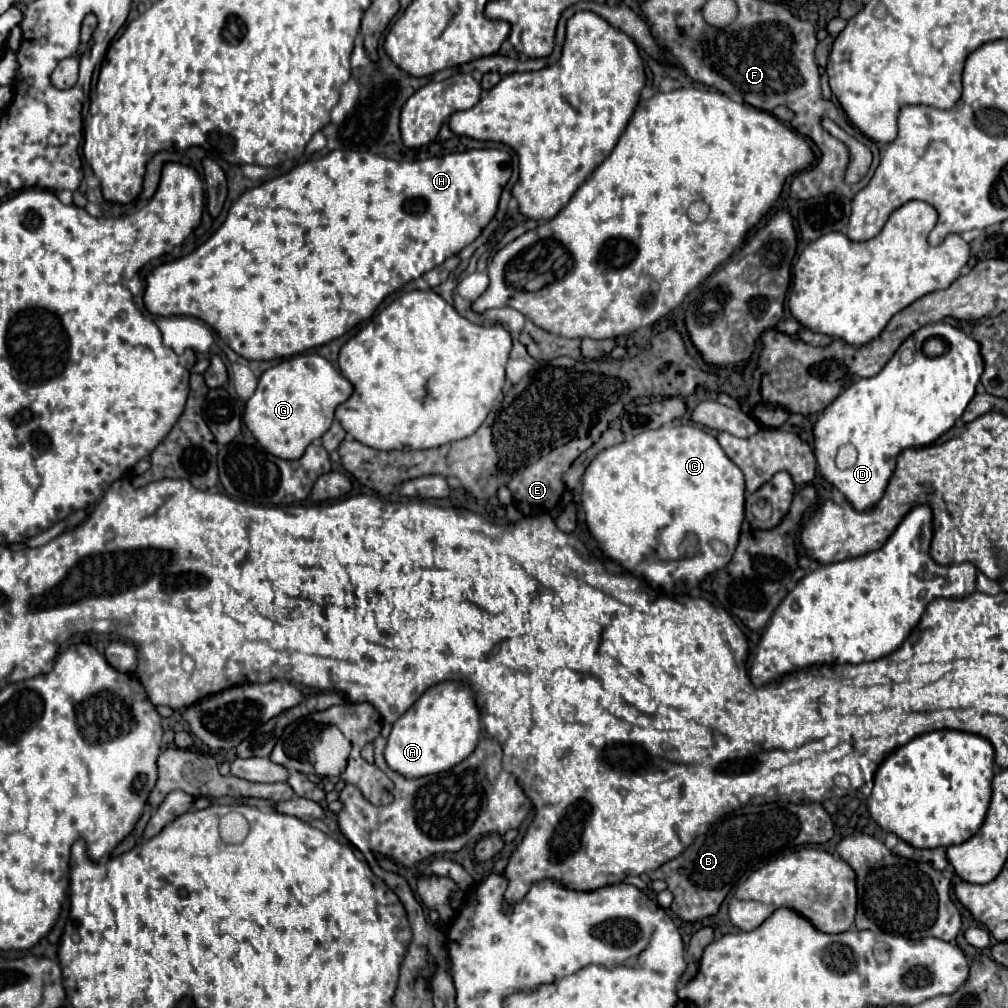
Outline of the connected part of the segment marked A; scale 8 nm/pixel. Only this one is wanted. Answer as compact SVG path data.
M453 681L437 683L429 687L419 697L419 701L393 723L383 753L385 763L395 773L409 779L449 771L465 757L469 757L469 753L473 753L479 741L479 727L479 711L475 707L475 699L469 685Z

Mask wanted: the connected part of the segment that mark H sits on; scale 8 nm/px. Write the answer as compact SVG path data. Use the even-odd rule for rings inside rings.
M471 149L465 153L451 153L445 157L431 157L425 160L395 161L385 159L379 155L373 155L369 151L334 150L325 157L319 157L315 161L307 161L303 165L297 165L289 173L265 181L259 187L253 187L245 191L229 209L229 215L225 223L193 253L175 259L171 263L159 265L155 271L149 273L145 279L145 293L143 303L149 313L153 315L189 315L205 321L209 327L213 327L219 337L241 357L245 359L259 359L259 361L271 361L279 357L291 357L297 353L303 353L307 349L325 345L337 337L341 337L345 331L355 327L357 323L365 321L373 315L377 305L381 301L401 289L405 283L419 279L423 273L431 271L433 265L441 265L447 257L457 255L463 247L473 243L481 229L493 219L499 203L499 195L503 187L507 185L511 177L511 157L507 151L501 149Z

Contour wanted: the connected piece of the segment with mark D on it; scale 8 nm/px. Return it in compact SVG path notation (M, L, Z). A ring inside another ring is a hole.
M929 323L913 333L905 347L911 347L911 343L917 351L909 365L899 361L901 351L897 351L877 375L849 385L821 413L813 427L812 448L819 473L835 485L857 511L865 511L881 499L895 471L895 459L903 449L929 445L955 425L973 399L983 373L977 341L957 327ZM937 337L943 341L943 355L927 357L923 343Z

